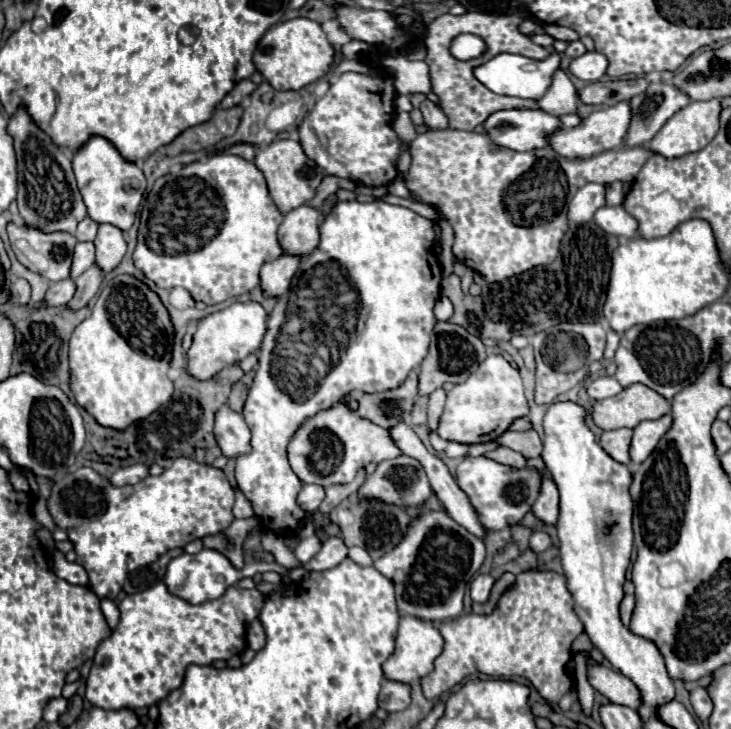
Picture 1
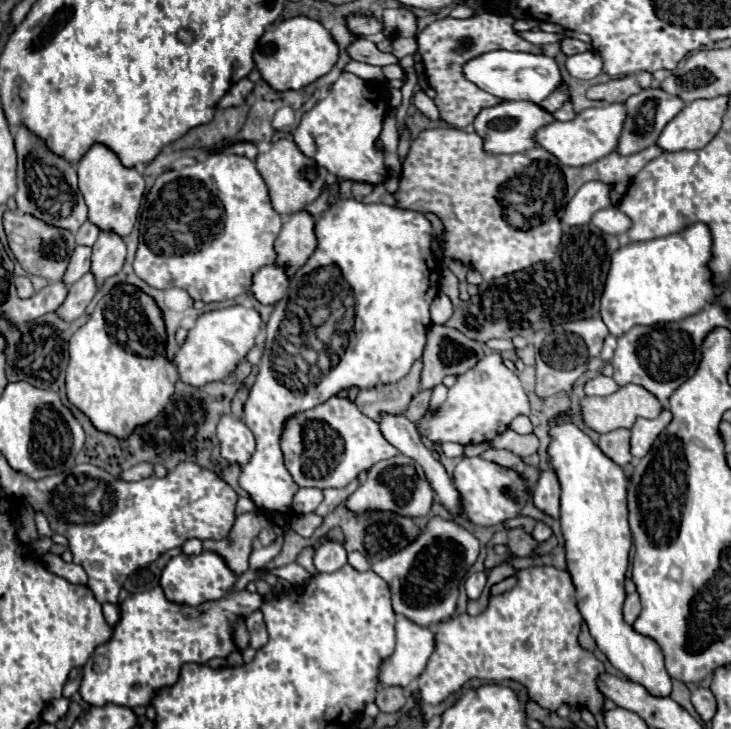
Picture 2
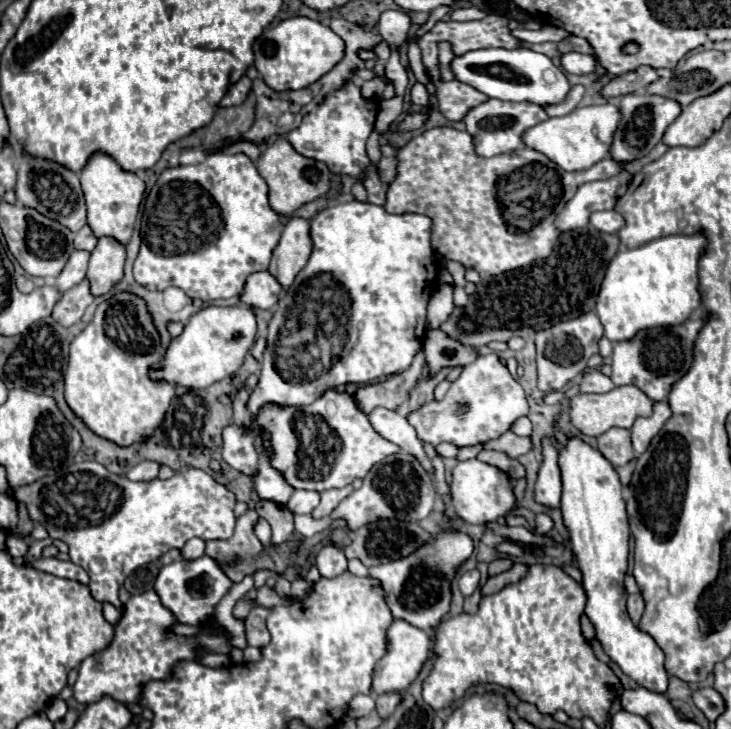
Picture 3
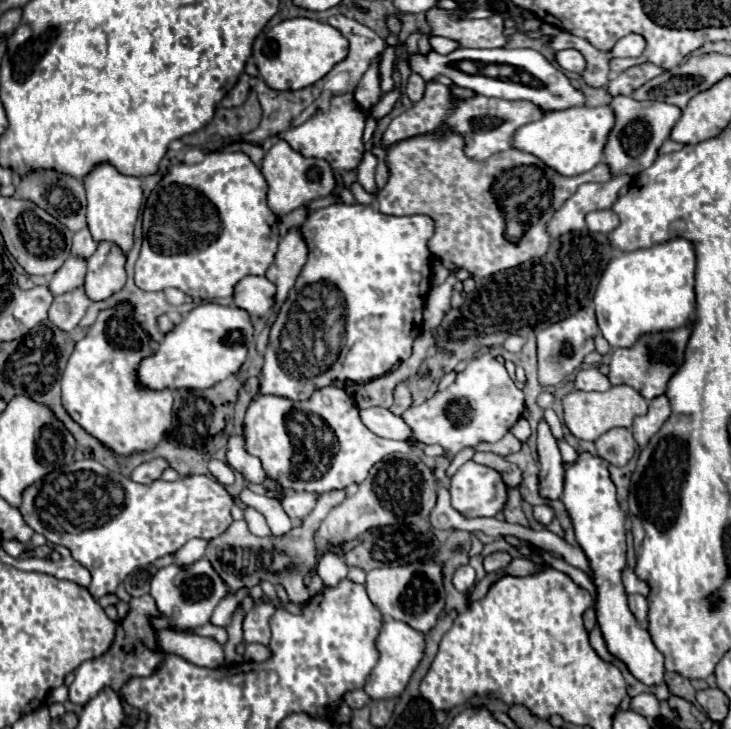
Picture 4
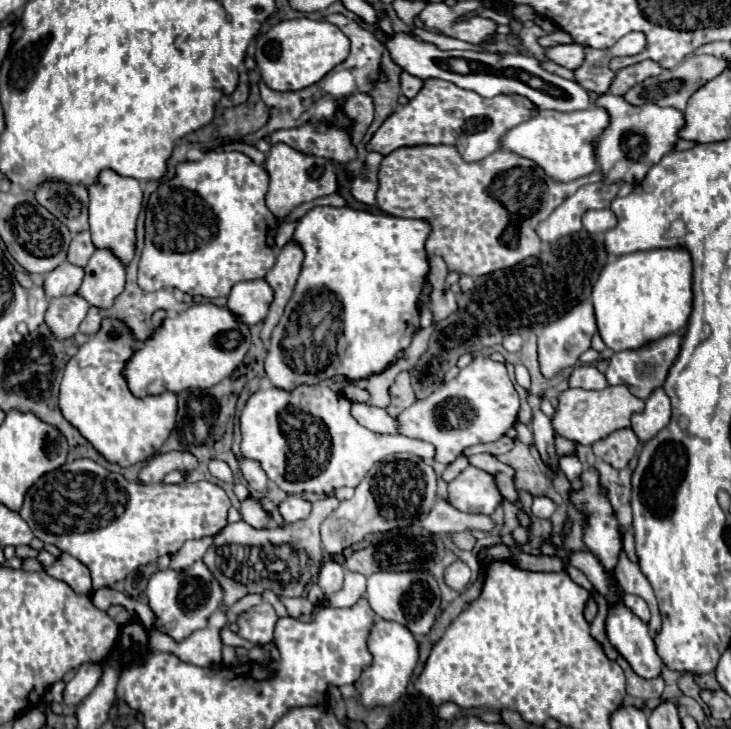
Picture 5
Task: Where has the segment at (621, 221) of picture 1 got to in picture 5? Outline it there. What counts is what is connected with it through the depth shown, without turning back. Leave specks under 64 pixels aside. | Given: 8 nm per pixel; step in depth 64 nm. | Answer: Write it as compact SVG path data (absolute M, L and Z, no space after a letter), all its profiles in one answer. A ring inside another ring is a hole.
M588 210L582 216L582 224L588 232L606 232L608 228L616 226L616 216L612 210Z

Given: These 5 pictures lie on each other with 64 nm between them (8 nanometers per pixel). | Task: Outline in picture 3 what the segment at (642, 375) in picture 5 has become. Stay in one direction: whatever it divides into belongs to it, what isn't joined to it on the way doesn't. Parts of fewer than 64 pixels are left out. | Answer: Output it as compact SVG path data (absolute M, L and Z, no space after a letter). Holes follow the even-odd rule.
M702 314L696 318L688 318L684 324L640 330L632 340L616 342L612 352L612 376L610 376L612 382L616 386L622 384L638 386L656 402L666 400L676 380L680 380L692 366L694 342L706 322L708 322L708 314Z

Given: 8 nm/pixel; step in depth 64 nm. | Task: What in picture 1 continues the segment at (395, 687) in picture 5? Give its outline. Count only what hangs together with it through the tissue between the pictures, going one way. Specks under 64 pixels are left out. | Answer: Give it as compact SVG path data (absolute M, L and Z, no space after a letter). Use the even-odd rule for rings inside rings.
M402 616L398 624L398 634L396 634L396 650L394 654L384 662L384 676L396 682L410 684L412 680L420 680L434 668L436 656L440 656L444 646L444 638L440 636L438 628L428 622L428 620L416 620L416 616Z

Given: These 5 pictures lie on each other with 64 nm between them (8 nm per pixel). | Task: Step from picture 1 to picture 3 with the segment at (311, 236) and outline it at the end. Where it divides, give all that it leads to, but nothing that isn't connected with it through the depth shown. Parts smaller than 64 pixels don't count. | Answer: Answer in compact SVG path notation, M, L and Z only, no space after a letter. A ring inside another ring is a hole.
M290 218L284 226L278 246L274 248L274 258L270 262L270 272L278 278L278 282L288 288L300 268L308 262L312 254L312 238L310 238L310 222L304 218Z

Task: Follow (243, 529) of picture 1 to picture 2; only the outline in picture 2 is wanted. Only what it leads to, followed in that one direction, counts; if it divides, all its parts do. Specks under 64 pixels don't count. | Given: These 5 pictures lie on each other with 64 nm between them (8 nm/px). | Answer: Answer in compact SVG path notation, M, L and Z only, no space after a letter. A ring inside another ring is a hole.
M242 514L236 518L232 532L224 540L206 540L204 550L220 554L230 570L240 576L248 570L248 556L252 552L252 542L256 536L254 514Z

